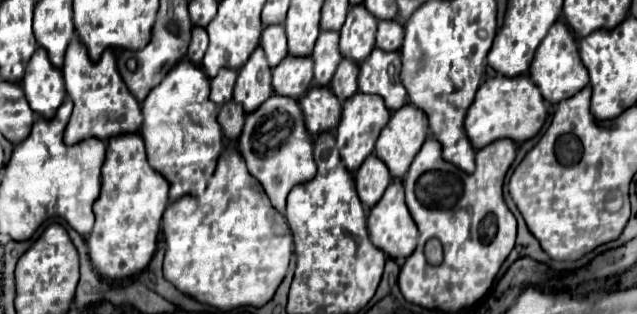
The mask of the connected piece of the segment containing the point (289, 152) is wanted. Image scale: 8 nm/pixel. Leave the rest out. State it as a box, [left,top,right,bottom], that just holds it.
[237,94,317,214]

